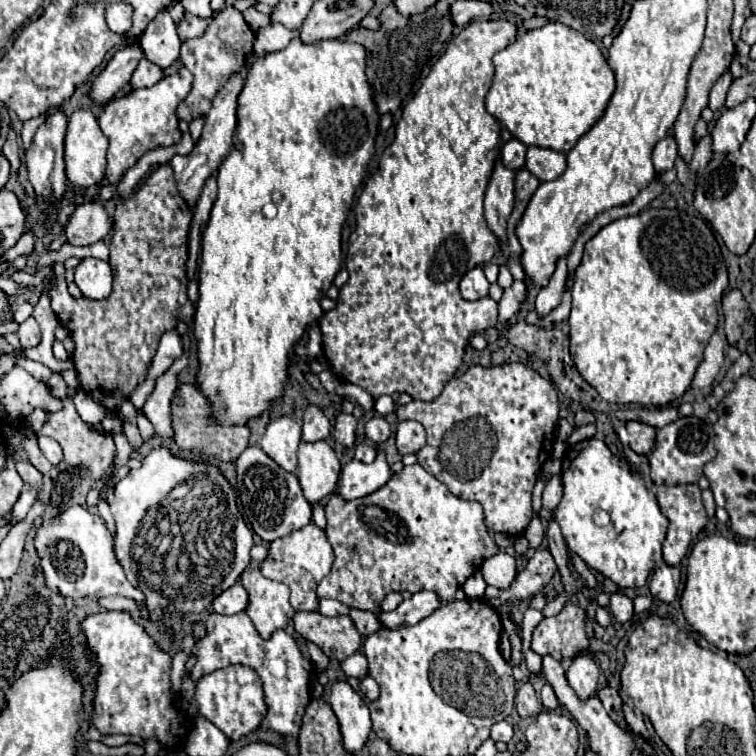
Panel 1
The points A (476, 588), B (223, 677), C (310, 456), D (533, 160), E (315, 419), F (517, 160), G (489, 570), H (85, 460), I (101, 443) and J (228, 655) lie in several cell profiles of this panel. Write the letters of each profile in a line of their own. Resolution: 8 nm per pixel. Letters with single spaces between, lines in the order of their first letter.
A
B
C
D
E
F
G
H I
J

